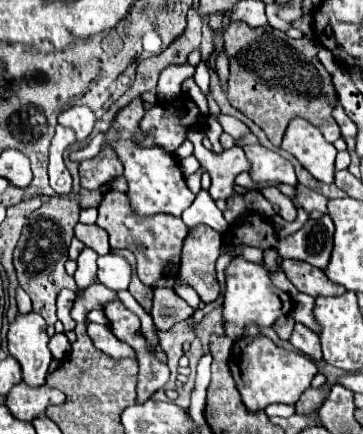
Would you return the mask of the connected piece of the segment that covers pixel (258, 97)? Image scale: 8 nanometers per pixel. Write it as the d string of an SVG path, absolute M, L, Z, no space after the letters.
M231 22L223 30L223 50L229 56L229 70L231 70L227 100L231 102L231 106L241 110L245 116L249 116L257 126L261 126L265 130L267 138L275 146L281 144L287 124L297 116L305 118L313 126L317 126L327 142L335 142L339 138L339 124L331 116L333 108L337 106L337 92L335 92L333 80L331 80L331 74L317 58L319 42L313 36L303 36L301 40L293 40L285 32L275 30L271 26L251 28L251 26L245 26L245 22Z

